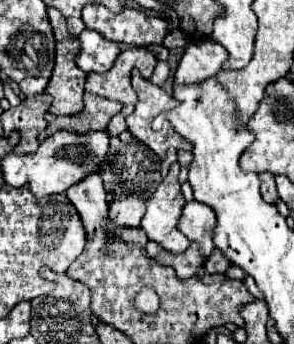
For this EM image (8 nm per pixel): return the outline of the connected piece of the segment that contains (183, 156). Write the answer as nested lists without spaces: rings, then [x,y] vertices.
[[[178,150],[178,162],[180,162],[180,182],[184,184],[186,178],[188,178],[188,168],[190,168],[190,162],[192,162],[192,152]]]

